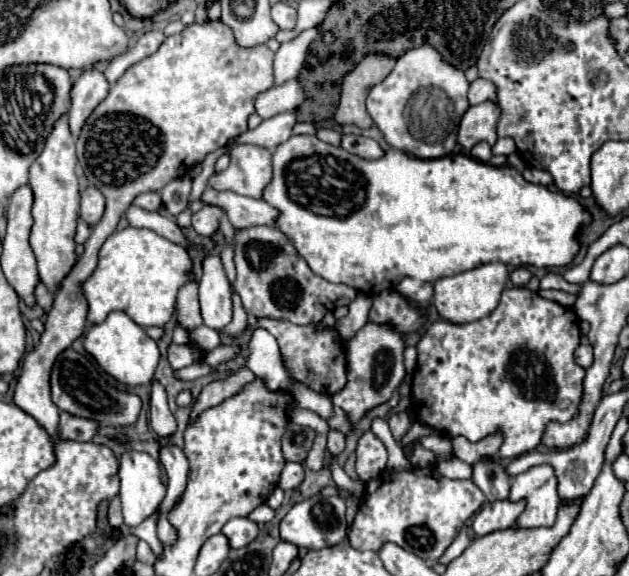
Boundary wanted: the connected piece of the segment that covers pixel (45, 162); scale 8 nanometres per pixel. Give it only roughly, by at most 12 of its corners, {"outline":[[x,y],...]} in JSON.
{"outline":[[60,117],[30,167],[30,245],[52,293],[76,263],[74,143]]}

